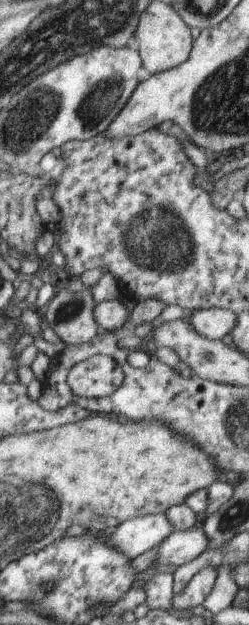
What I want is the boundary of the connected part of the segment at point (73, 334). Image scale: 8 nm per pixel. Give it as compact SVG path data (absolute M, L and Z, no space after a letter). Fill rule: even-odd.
M60 290L49 303L46 321L62 342L68 345L92 344L101 330L96 321L96 300L92 290Z

